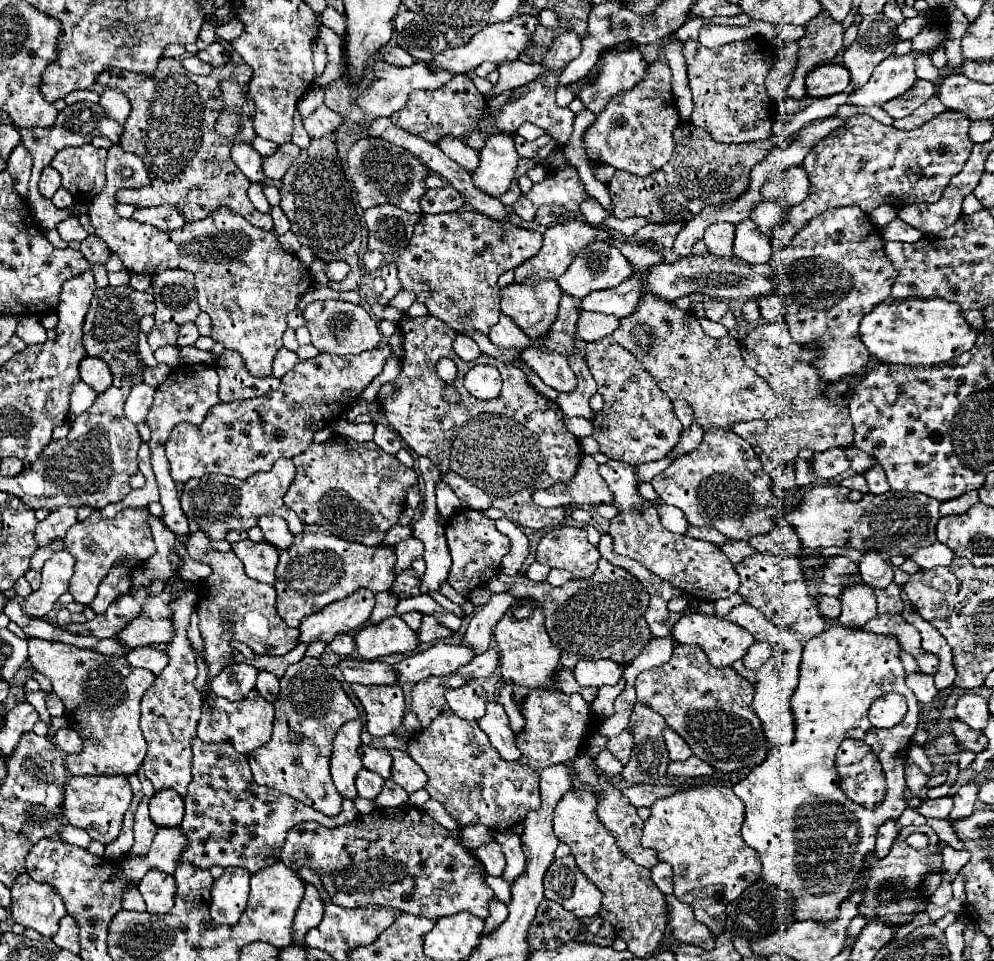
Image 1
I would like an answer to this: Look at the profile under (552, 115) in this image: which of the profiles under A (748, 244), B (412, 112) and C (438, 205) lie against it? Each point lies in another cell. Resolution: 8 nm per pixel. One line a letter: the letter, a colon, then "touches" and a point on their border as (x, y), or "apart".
A: apart
B: touches (480, 125)
C: apart

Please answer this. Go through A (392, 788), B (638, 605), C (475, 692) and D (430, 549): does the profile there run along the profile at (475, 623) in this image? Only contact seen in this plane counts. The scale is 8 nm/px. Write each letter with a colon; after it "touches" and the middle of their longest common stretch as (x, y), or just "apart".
A: apart
B: touches (510, 592)
C: apart
D: apart

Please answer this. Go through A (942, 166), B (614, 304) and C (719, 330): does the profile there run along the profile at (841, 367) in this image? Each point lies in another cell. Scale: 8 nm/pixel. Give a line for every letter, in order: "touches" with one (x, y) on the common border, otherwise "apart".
A: touches (819, 214)
B: touches (774, 276)
C: apart

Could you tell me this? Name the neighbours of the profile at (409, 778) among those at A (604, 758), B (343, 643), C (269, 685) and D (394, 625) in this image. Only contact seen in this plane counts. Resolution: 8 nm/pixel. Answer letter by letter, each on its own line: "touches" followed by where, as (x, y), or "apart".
A: apart
B: apart
C: apart
D: apart

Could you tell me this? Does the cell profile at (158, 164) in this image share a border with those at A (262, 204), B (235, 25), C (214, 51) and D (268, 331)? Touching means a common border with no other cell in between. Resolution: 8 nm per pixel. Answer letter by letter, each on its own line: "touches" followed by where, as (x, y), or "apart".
A: touches (252, 203)
B: touches (222, 39)
C: touches (227, 51)
D: touches (144, 164)

